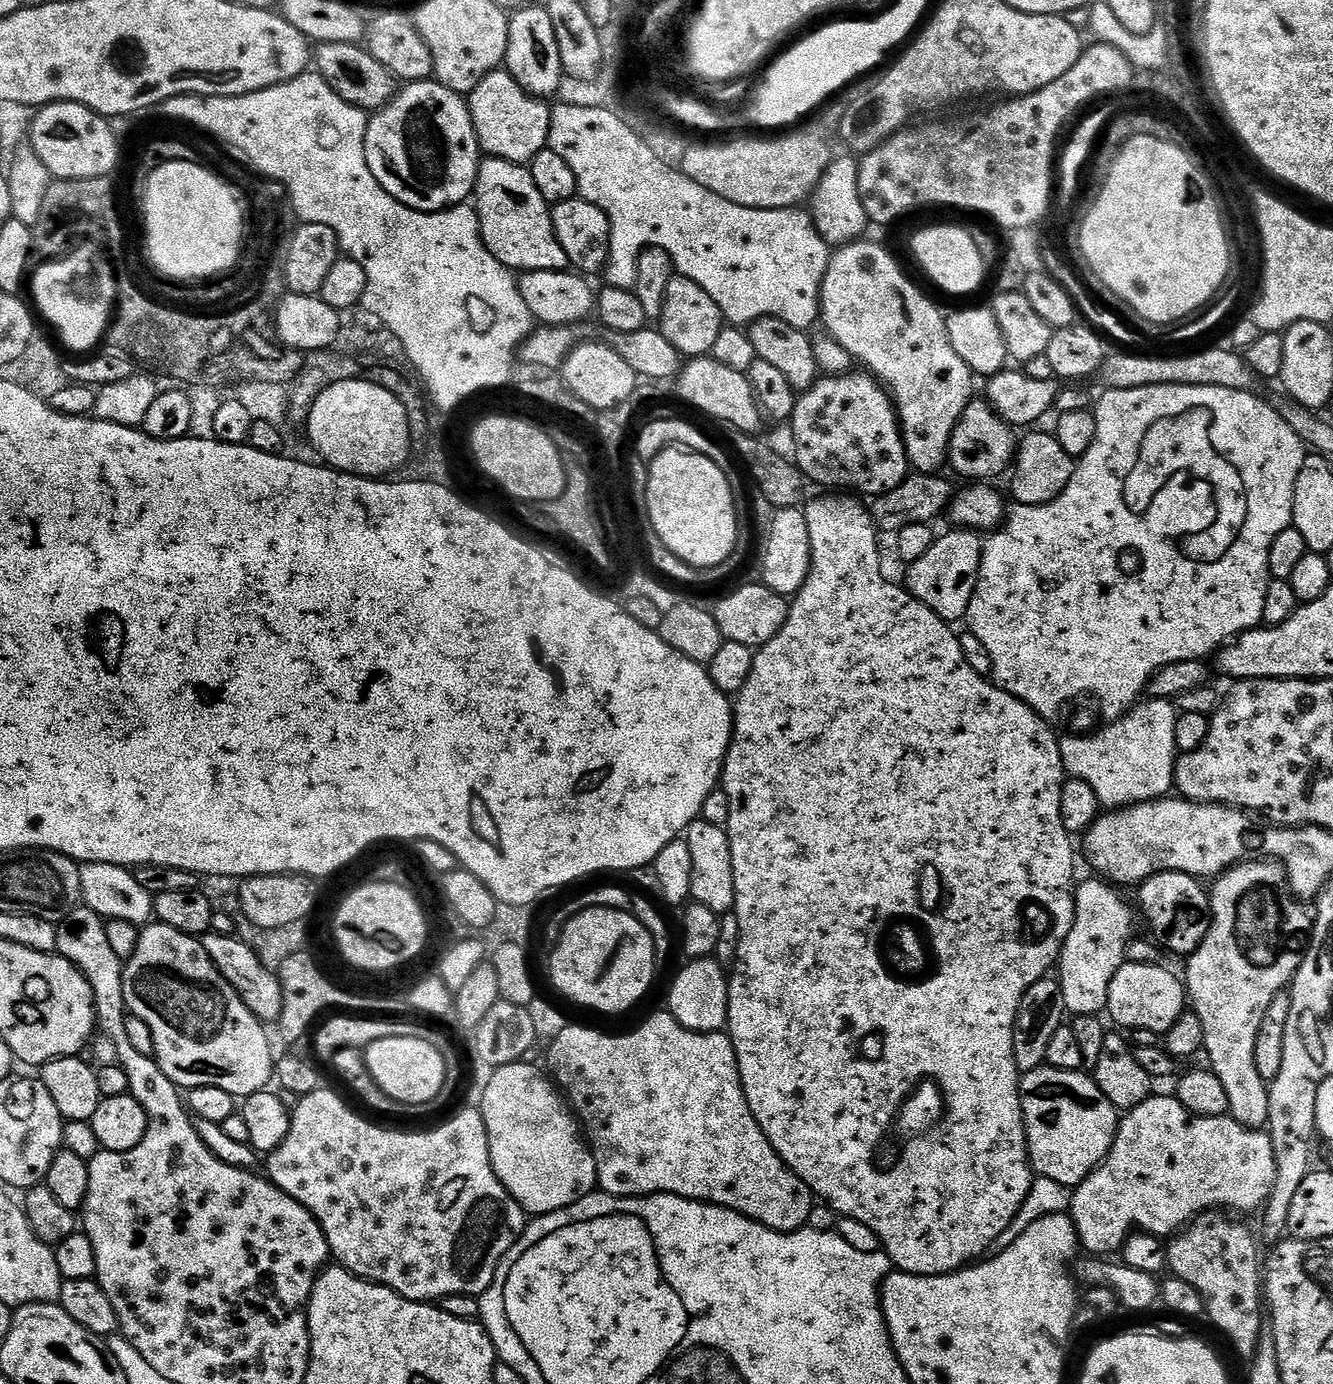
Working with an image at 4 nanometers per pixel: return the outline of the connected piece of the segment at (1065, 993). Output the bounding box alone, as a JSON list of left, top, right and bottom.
[1058,879,1132,1016]

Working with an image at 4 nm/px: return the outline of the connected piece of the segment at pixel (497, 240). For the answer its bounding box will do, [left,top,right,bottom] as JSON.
[474,159,569,274]

